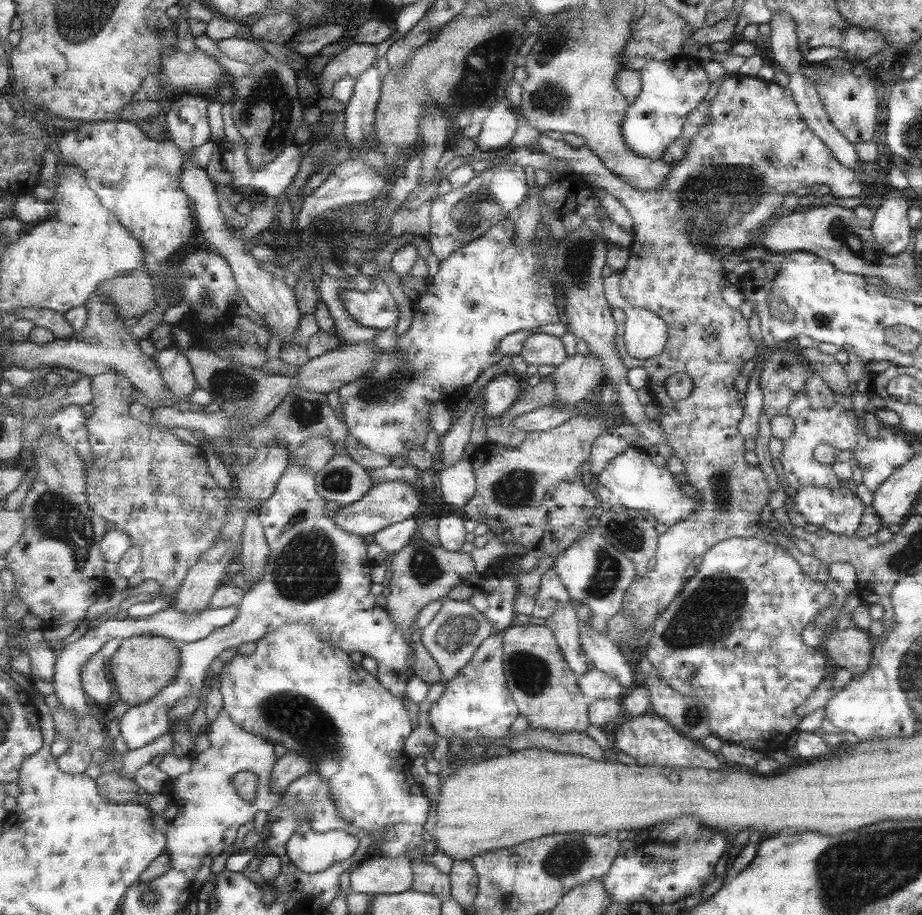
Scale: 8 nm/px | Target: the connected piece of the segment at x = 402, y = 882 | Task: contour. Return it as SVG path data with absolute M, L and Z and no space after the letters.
M407 856L399 858L380 857L368 858L357 869L350 873L351 893L365 895L401 894L413 889L413 861Z

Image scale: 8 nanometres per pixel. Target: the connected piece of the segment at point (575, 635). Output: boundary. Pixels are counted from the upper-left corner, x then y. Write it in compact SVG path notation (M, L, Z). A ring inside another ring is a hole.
M570 604L560 608L545 622L545 626L552 628L556 633L557 643L568 660L569 668L572 668L577 676L590 671L590 658L581 647L580 624L581 621L577 619L577 610Z

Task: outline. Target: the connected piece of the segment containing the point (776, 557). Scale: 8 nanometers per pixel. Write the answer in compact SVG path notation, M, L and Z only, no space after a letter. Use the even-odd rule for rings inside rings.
M759 537L753 538L728 538L715 547L710 548L703 556L702 563L695 570L695 574L687 580L681 594L657 617L653 624L650 634L646 638L646 644L643 648L644 654L653 664L655 671L660 674L660 678L667 684L672 685L674 689L686 695L697 696L706 704L710 705L713 710L711 714L710 725L712 726L715 736L721 737L726 742L750 748L766 755L779 756L784 750L784 744L787 738L795 732L794 728L799 724L800 718L794 711L803 704L803 701L813 692L813 689L819 684L819 681L827 675L830 665L827 658L820 648L811 648L803 644L800 638L801 630L806 624L811 622L816 612L826 607L832 594L830 590L822 587L820 582L805 576L800 569L799 563L789 555L787 549L781 545L775 546L774 543L765 542ZM681 664L693 665L695 668L695 678L691 682L679 678L679 670L683 668Z

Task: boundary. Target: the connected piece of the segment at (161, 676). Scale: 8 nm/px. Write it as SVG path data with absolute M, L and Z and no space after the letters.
M142 635L123 639L119 650L108 660L118 699L130 707L136 707L149 702L165 690L176 678L179 670L180 648L181 644L166 637Z

